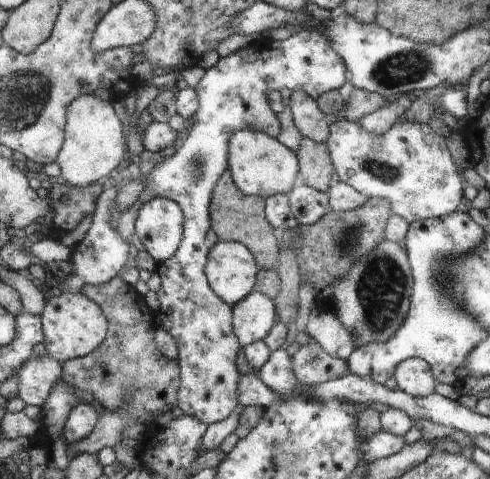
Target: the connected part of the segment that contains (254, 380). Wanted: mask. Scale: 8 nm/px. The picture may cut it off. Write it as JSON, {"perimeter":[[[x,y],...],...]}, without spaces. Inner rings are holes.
{"perimeter":[[[255,371],[242,376],[240,381],[240,404],[243,407],[255,406],[268,411],[273,405],[280,404],[284,400],[281,395],[270,390]]]}

